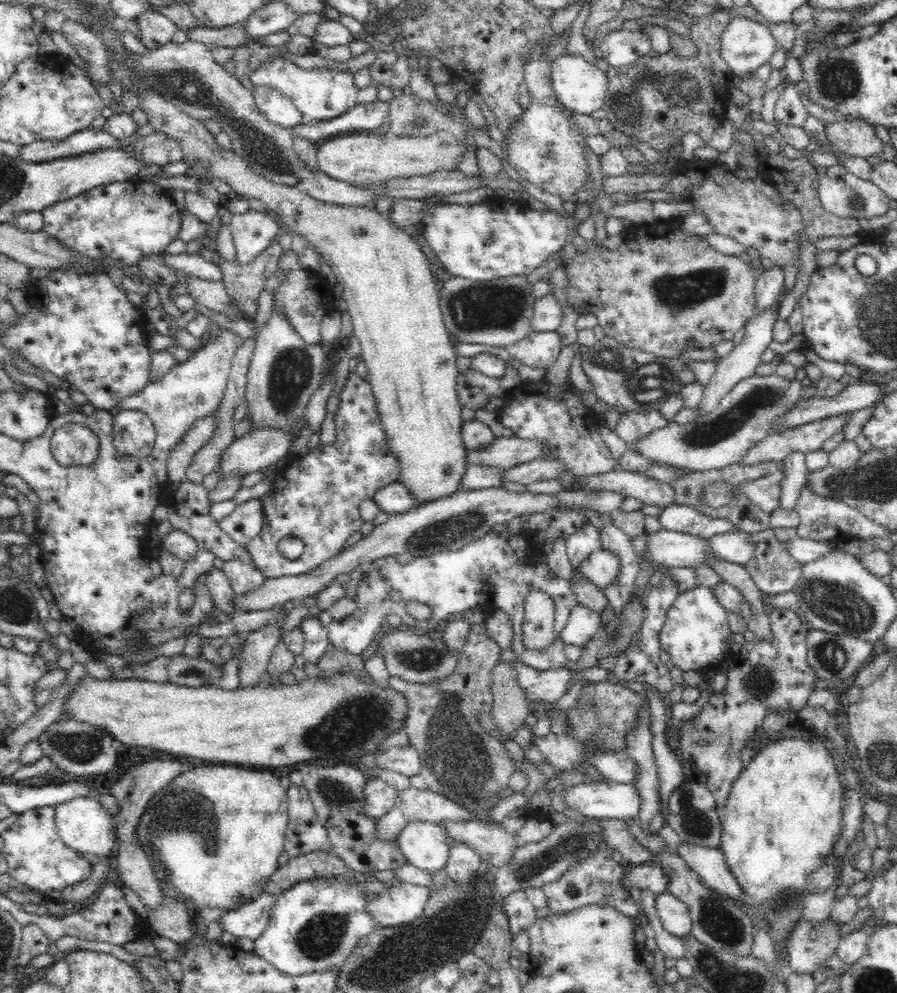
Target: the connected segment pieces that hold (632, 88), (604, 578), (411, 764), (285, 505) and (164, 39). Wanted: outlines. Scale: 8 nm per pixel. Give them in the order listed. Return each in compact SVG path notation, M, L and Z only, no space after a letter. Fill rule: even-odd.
M716 9L708 16L692 18L693 23L688 27L686 36L696 47L696 52L691 57L678 55L672 46L662 54L650 48L632 64L622 67L606 66L604 70L608 75L608 98L604 102L603 110L607 121L624 135L646 143L654 150L668 149L681 143L688 133L698 135L707 144L717 132L717 127L725 120L726 104L730 101L730 86L734 74L721 55L721 34L732 17L730 11Z
M602 549L592 552L579 566L589 579L589 582L598 586L601 590L616 582L620 576L620 558L609 550Z
M408 741L407 745L386 748L376 752L376 763L380 767L394 770L400 774L411 776L418 773L420 758L416 747Z
M348 372L344 386L340 388L340 403L334 412L335 438L334 442L318 444L309 449L307 455L296 460L290 468L276 474L272 488L261 499L264 520L261 532L248 544L248 553L256 568L260 569L267 579L306 574L318 568L324 561L330 560L343 551L344 542L354 532L360 530L363 520L358 506L362 500L373 499L384 486L400 479L401 465L398 455L388 447L388 437L384 431L381 415L378 413L376 398L369 376L358 376L356 372ZM283 536L296 536L306 543L306 550L298 560L286 560L278 554L276 545Z
M147 11L136 18L139 20L143 45L148 49L158 48L161 44L166 44L178 32L178 24L162 13Z

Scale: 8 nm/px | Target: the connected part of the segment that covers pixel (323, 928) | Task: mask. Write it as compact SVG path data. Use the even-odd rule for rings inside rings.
M355 872L342 878L316 877L298 882L289 890L280 893L275 897L276 902L271 908L269 923L258 938L253 940L254 954L290 976L339 970L350 959L361 938L368 936L376 927L380 927L374 915L366 909L369 895L359 881L359 875Z

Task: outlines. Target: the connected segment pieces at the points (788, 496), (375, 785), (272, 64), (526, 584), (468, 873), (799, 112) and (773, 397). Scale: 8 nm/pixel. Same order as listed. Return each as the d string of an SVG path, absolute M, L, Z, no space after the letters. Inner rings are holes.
M792 452L783 461L784 476L780 484L777 508L792 512L792 510L796 511L796 502L805 488L809 469L805 463L805 454L801 452Z
M373 776L368 778L364 793L366 793L364 804L366 814L380 818L394 809L400 791L388 785L384 779Z
M273 54L258 68L247 71L246 76L252 86L271 86L290 97L308 121L329 121L358 104L359 88L349 70L337 70L330 66L315 66L307 70L281 54Z
M494 530L463 544L456 550L438 551L428 556L415 557L407 564L398 562L395 554L389 554L371 560L364 568L355 591L356 608L346 618L333 619L327 625L329 644L340 652L354 655L364 652L390 615L400 617L402 624L410 625L411 631L415 628L419 633L433 634L434 628L441 620L462 616L467 610L480 608L480 610L500 610L508 617L510 630L512 630L509 649L522 664L538 670L556 670L569 664L568 656L564 651L567 644L560 638L560 634L569 624L572 608L578 604L578 597L570 585L570 580L562 579L552 573L553 569L543 561L540 565L535 565L528 558L520 561L514 550L510 549L508 541ZM532 589L550 595L556 603L554 631L558 637L546 650L540 650L540 652L531 652L521 645L523 602L526 593ZM390 590L399 590L403 596L402 601L389 600L386 594ZM408 602L419 602L429 606L432 616L428 620L413 618L406 609Z
M455 840L452 846L449 846L448 862L445 869L448 872L448 877L455 882L468 882L472 876L478 874L478 869L481 866L480 858L476 852L472 851L466 844Z
M796 83L787 84L781 92L775 104L774 116L776 121L782 123L800 128L804 126L809 113L802 101L802 95L796 87Z
M776 374L744 378L720 400L718 409L712 414L698 417L694 423L671 423L662 430L654 430L644 440L638 440L632 449L660 464L694 473L721 470L732 464L740 465L748 450L754 444L760 444L768 436L776 434L774 426L777 421L799 406L804 399L802 390L805 383L796 377L790 380Z

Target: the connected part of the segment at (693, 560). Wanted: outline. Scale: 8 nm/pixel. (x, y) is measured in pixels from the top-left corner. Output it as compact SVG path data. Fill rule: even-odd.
M663 527L649 534L647 549L652 559L670 568L679 566L694 569L696 566L708 566L708 560L719 557L710 541Z

